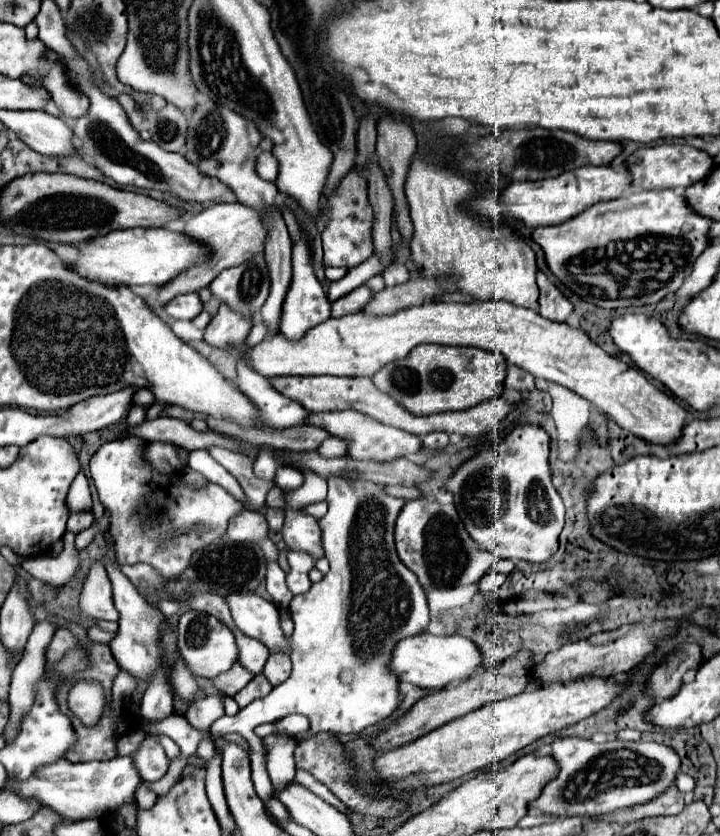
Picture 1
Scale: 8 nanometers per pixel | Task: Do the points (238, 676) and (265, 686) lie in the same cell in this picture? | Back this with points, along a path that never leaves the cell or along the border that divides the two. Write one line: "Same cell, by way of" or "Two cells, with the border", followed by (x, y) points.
Two cells, with the border (233, 696), (239, 693), (241, 689), (244, 689), (256, 676)

